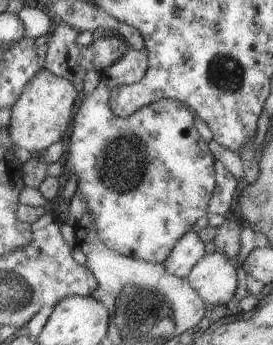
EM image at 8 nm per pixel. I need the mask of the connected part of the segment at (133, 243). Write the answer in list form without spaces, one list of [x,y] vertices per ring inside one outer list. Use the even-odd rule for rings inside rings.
[[[129,47],[120,60],[99,72],[100,84],[90,96],[83,98],[78,112],[74,113],[68,132],[71,137],[66,166],[70,177],[78,178],[77,191],[82,192],[88,203],[100,240],[123,255],[163,263],[180,237],[192,231],[192,226],[200,218],[208,216],[208,205],[215,187],[216,159],[196,130],[194,112],[180,101],[159,98],[134,114],[120,118],[110,110],[111,90],[142,80],[148,67],[147,50]]]

